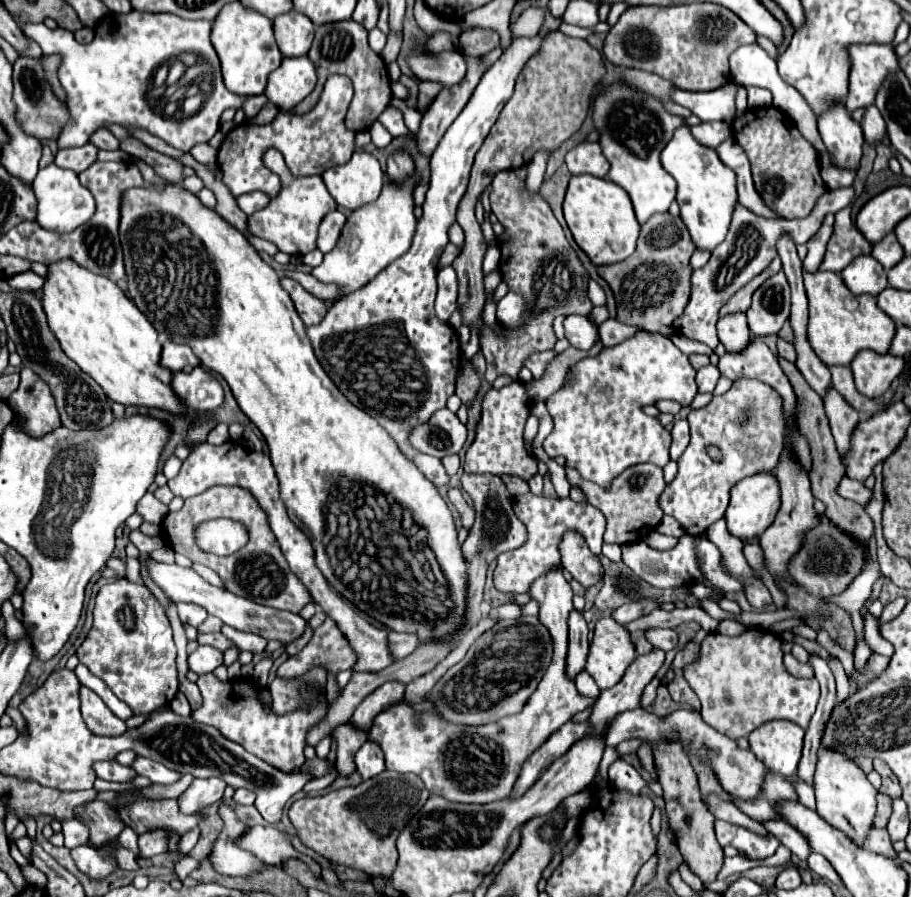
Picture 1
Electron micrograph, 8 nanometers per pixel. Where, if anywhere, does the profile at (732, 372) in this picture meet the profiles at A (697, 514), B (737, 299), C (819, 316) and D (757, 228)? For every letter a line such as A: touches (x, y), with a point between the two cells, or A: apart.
A: touches (772, 387)
B: apart
C: apart
D: touches (742, 348)

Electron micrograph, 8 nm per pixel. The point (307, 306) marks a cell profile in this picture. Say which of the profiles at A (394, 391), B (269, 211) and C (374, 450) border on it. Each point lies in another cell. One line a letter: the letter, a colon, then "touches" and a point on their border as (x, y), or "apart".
A: touches (321, 321)
B: apart
C: touches (292, 301)

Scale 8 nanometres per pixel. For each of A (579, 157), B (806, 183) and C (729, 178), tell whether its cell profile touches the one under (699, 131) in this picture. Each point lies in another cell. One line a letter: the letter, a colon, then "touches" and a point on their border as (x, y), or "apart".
A: apart
B: touches (730, 129)
C: touches (699, 141)

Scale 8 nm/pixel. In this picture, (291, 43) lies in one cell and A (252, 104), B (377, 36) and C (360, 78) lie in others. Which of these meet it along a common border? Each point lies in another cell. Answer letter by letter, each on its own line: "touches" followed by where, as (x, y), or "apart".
A: apart
B: apart
C: touches (312, 40)

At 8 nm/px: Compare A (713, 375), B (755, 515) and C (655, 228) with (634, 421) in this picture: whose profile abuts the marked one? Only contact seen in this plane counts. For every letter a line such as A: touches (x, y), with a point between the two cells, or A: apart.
A: touches (696, 382)
B: apart
C: touches (653, 333)

